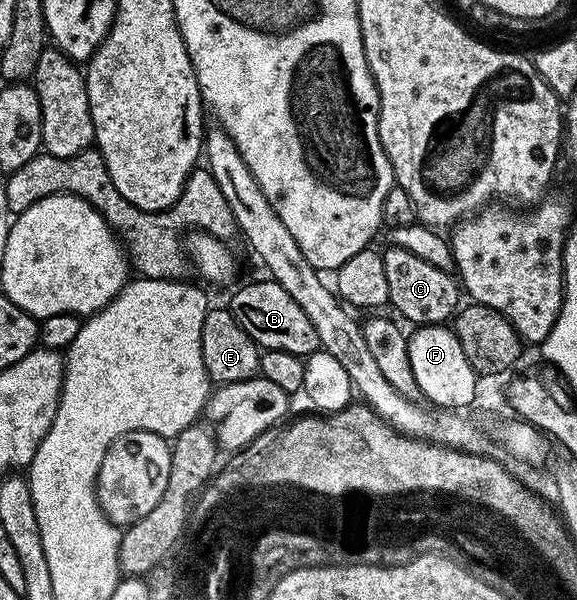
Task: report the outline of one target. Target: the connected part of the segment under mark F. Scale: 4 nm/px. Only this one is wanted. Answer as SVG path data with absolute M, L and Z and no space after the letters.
M433 324L413 331L408 338L410 367L413 368L414 379L418 382L423 397L428 402L432 401L433 407L440 406L436 408L443 408L448 412L463 411L463 406L471 407L478 374L470 360L466 360L466 352L462 352L462 344L455 329L444 324Z

